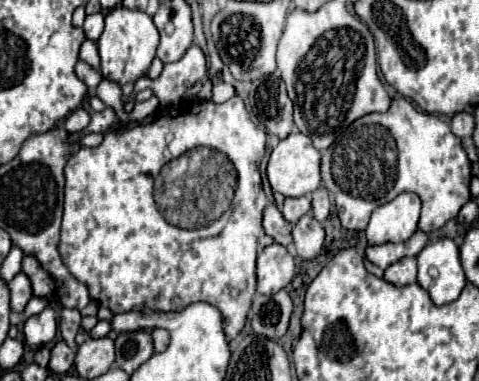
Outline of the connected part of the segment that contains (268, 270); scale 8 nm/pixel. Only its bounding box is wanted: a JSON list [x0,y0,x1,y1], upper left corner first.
[256,243,296,295]

